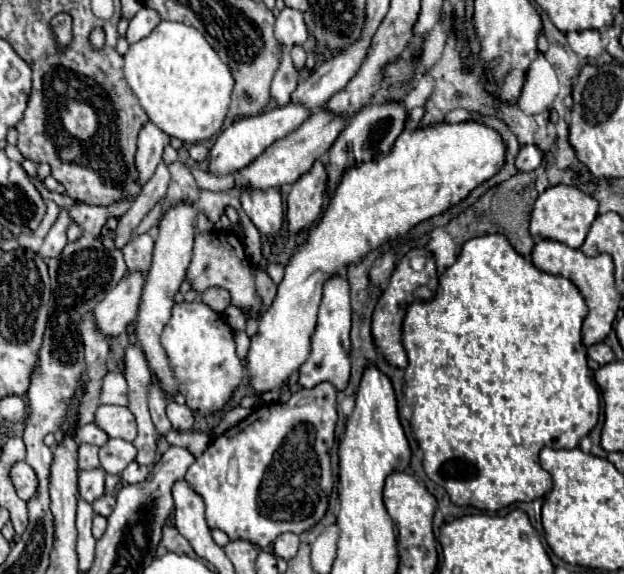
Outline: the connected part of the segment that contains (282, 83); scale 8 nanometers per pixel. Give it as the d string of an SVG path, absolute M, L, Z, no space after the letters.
M282 46L282 64L272 80L272 98L278 106L284 106L290 102L290 94L298 86L298 72L290 60L290 48Z

